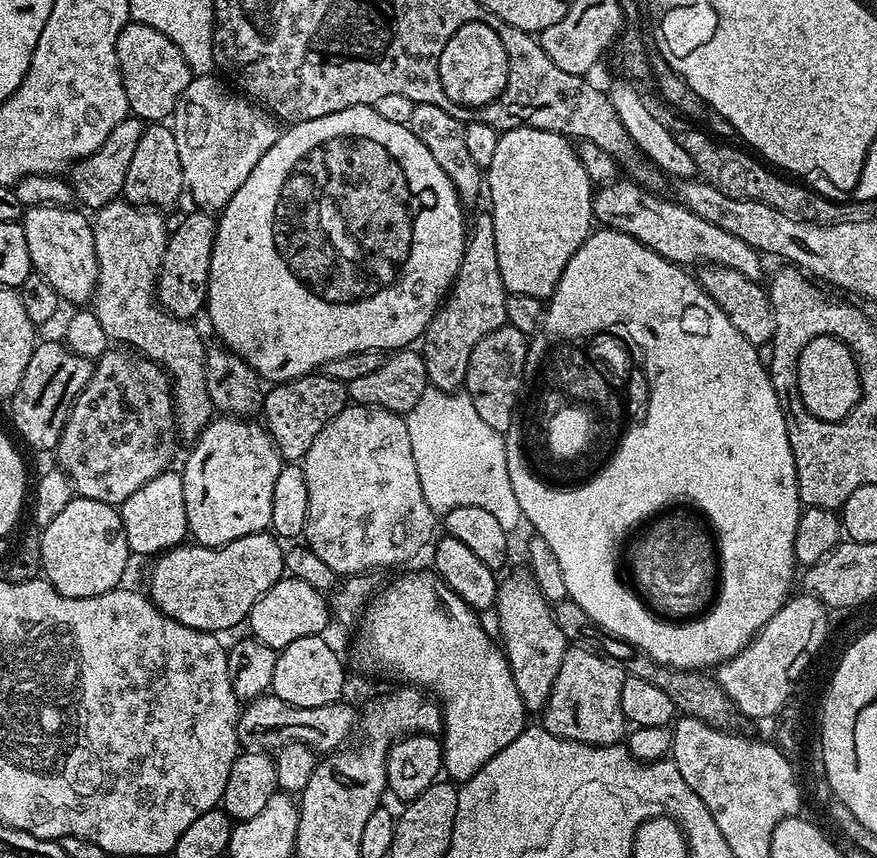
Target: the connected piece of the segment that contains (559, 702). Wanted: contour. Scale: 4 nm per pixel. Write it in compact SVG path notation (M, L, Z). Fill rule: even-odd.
M579 646L569 647L568 653L562 658L562 666L558 666L558 674L554 678L554 686L550 690L550 698L542 713L542 727L558 738L566 738L583 744L619 744L625 738L626 721L622 712L622 684L625 670L621 664L600 655L591 648Z

